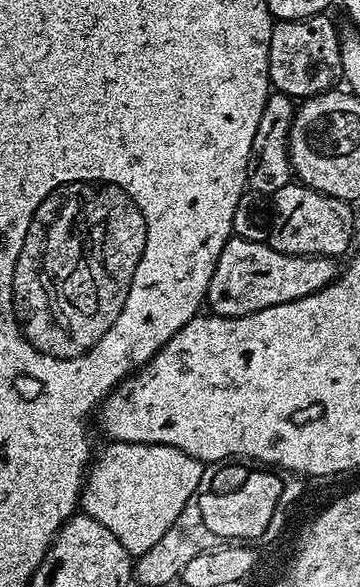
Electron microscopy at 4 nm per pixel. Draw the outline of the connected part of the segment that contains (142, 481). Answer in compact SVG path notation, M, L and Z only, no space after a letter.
M111 443L102 457L91 463L82 486L80 508L100 522L137 558L152 550L160 538L180 518L184 506L194 496L202 477L203 461L181 448L163 444Z

